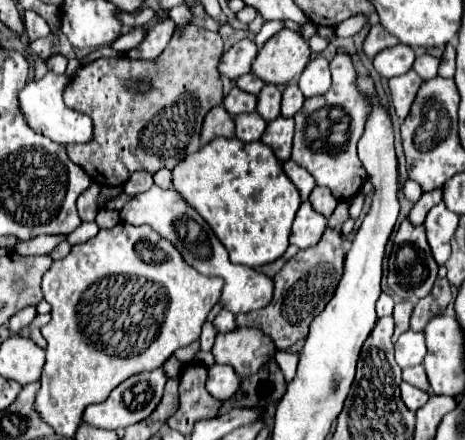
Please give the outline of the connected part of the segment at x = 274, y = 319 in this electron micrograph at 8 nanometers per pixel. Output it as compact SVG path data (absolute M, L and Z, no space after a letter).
M326 227L318 245L298 251L274 277L274 297L272 301L258 311L236 315L238 327L258 327L262 333L272 335L278 349L288 349L298 339L308 335L312 319L326 307L332 299L334 289L342 277L344 251L342 251L340 229Z

